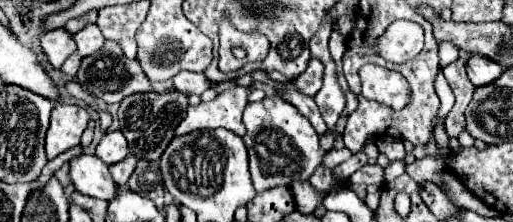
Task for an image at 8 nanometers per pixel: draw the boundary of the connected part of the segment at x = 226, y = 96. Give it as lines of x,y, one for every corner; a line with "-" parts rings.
233,87
229,91
219,93
209,103
199,103
195,107
189,105
187,117
177,127
177,135
199,129
217,129
217,127
231,129
237,135
245,135
245,125
241,117
243,109
249,103
247,97
251,91
253,87

